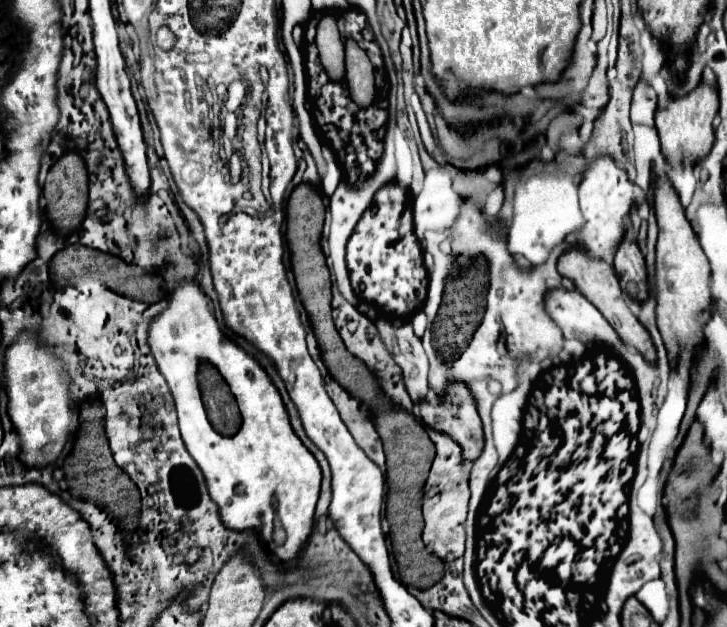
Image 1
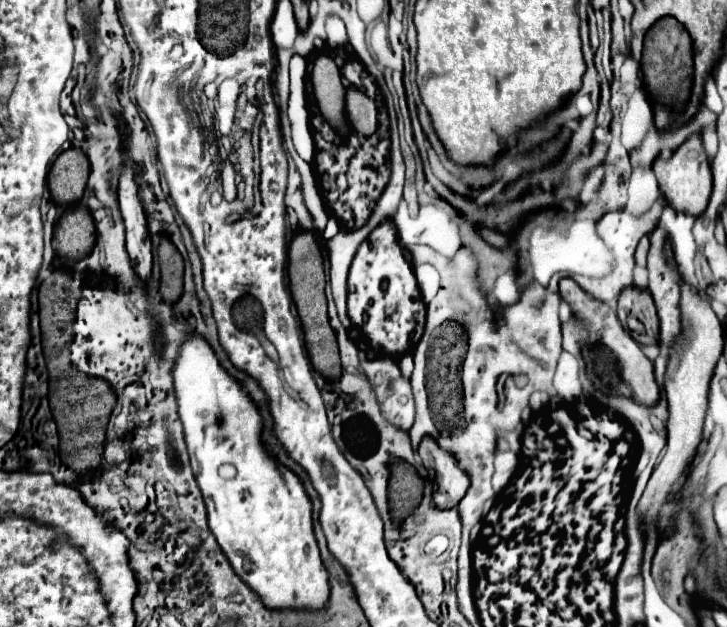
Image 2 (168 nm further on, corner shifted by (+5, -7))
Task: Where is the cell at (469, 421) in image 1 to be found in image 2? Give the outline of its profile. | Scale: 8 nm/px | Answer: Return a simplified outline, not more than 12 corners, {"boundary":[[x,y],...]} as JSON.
{"boundary":[[424,439],[418,455],[438,509],[454,509],[470,485],[456,459]]}

